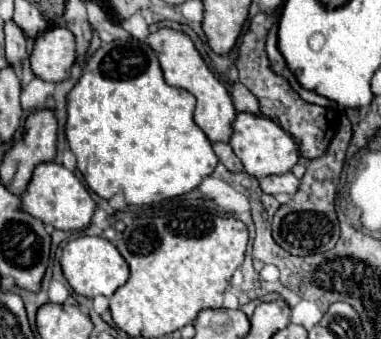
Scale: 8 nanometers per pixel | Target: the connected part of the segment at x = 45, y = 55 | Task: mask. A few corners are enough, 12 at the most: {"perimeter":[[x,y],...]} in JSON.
{"perimeter":[[67,27],[37,35],[29,57],[43,81],[69,79],[75,37]]}

